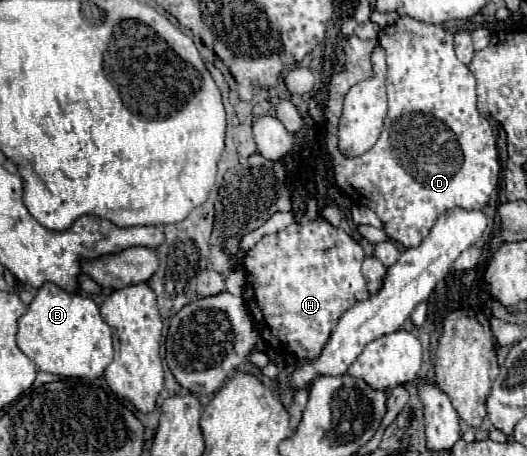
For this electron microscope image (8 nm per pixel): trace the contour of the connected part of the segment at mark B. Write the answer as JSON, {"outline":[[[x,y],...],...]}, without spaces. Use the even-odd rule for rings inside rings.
{"outline":[[[50,282],[38,290],[26,314],[18,320],[16,340],[40,372],[62,378],[102,378],[114,356],[110,326],[102,320],[94,300],[80,292],[68,294]]]}

